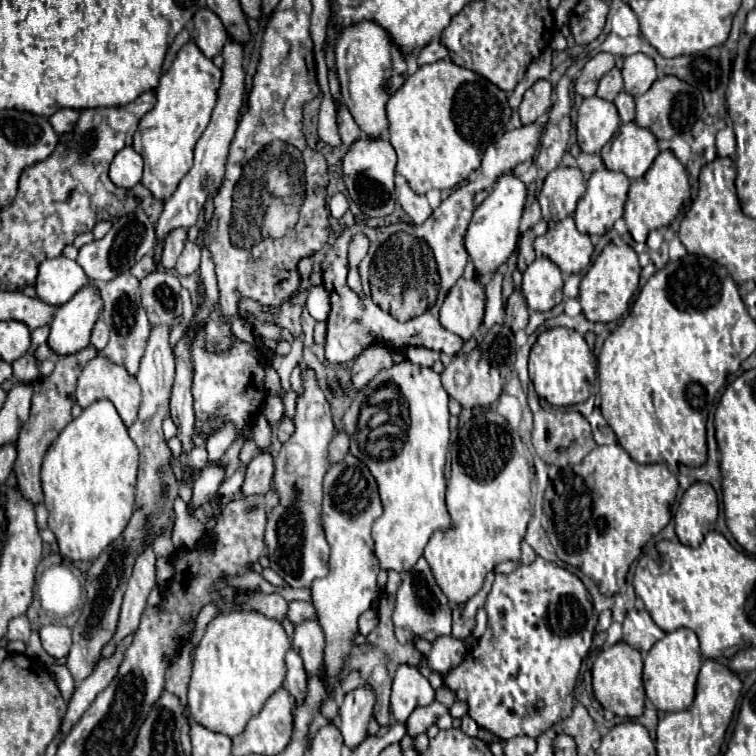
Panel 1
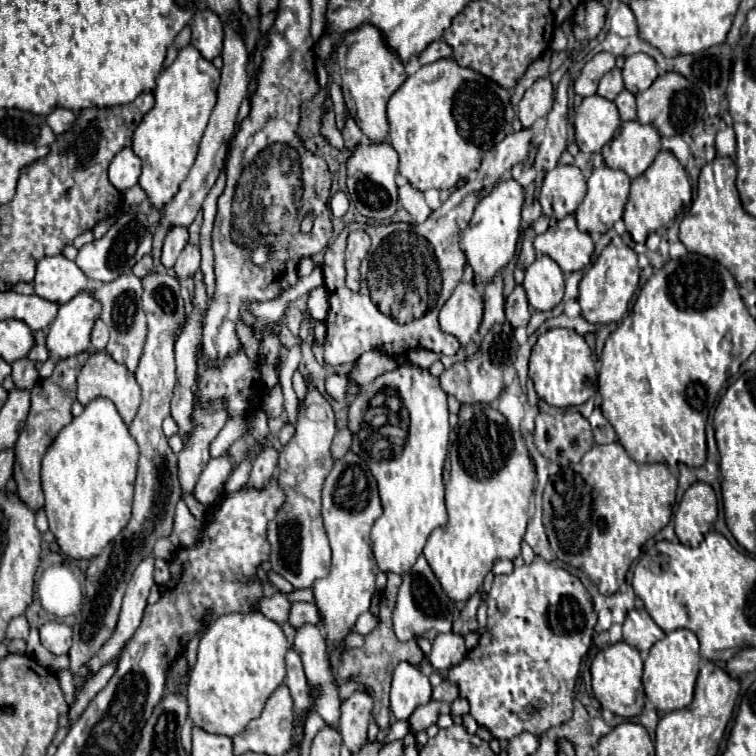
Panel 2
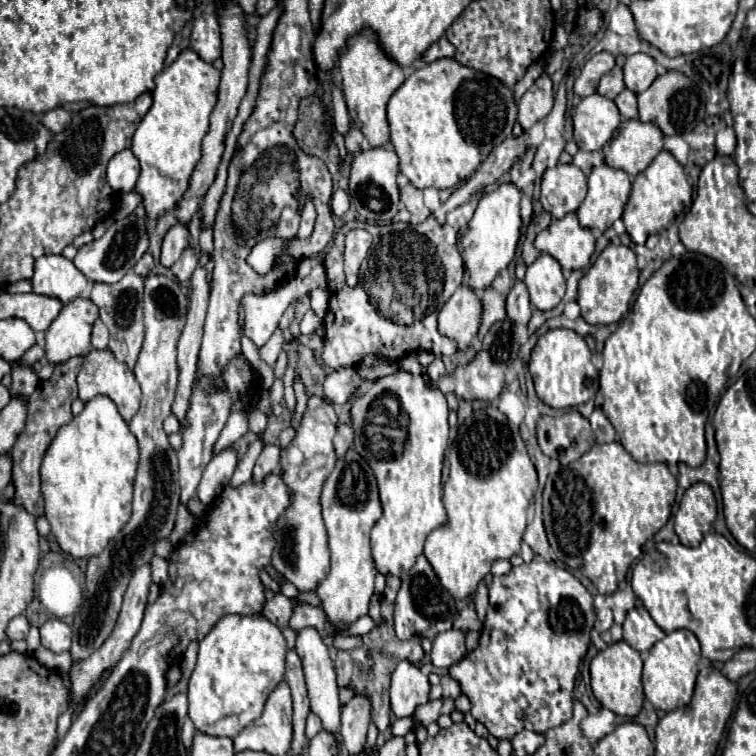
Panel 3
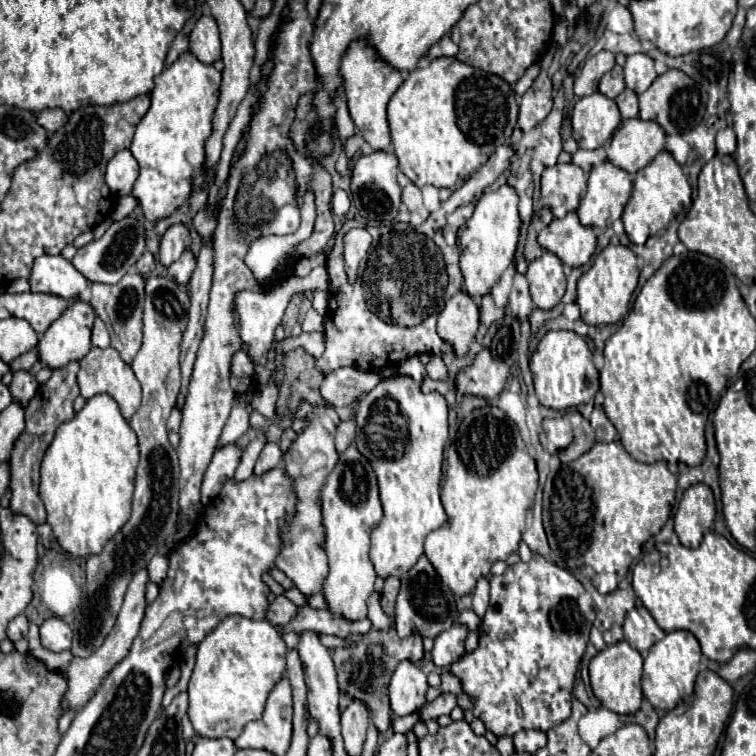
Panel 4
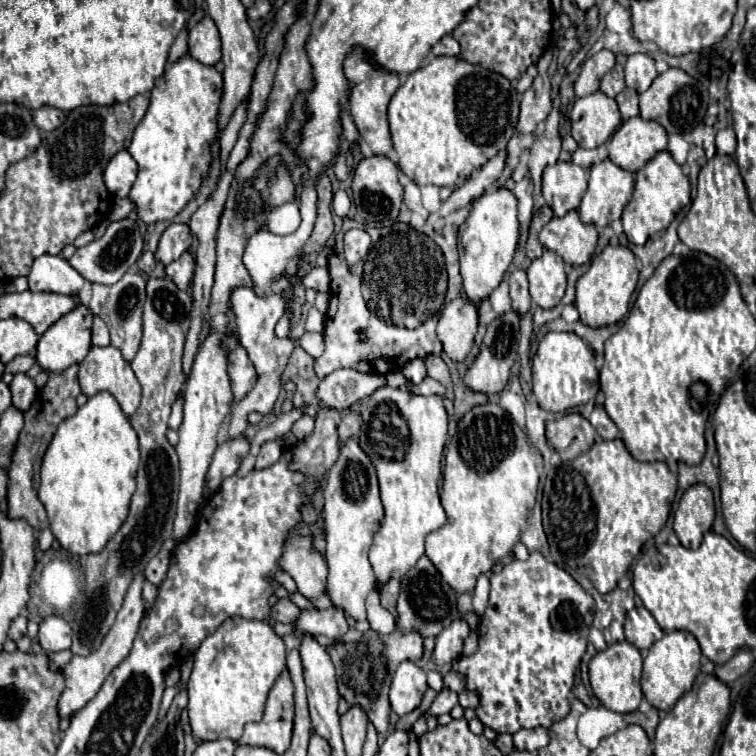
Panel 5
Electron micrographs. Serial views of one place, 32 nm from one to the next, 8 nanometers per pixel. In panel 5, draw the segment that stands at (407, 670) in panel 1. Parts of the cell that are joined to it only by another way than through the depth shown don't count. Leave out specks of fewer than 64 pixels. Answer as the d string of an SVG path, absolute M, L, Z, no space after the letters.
M410 660L402 662L396 670L396 674L392 678L392 686L390 686L392 710L398 716L412 712L416 706L420 706L426 690L428 690L426 672Z

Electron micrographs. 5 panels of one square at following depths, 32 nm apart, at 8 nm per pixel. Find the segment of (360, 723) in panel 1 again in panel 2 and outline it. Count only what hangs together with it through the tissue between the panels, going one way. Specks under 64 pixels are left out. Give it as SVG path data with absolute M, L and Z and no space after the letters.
M356 690L346 702L342 702L342 716L340 716L340 728L344 746L356 754L368 740L366 730L370 724L370 712L372 712L372 696L364 690Z

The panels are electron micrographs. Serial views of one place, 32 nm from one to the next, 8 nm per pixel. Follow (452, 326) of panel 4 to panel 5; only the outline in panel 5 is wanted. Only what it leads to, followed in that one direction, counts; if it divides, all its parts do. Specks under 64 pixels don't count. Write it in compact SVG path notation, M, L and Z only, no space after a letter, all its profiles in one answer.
M456 298L448 302L438 320L436 336L444 346L444 352L450 360L462 362L472 350L474 336L478 326L478 308L476 304L468 304L464 298Z

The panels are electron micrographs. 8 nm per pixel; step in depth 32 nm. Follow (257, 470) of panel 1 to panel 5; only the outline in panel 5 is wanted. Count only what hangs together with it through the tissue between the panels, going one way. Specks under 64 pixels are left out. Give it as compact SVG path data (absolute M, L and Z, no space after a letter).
M276 440L262 444L260 452L256 456L256 468L268 468L268 466L272 466L280 458L280 452L282 452L282 446L276 444Z

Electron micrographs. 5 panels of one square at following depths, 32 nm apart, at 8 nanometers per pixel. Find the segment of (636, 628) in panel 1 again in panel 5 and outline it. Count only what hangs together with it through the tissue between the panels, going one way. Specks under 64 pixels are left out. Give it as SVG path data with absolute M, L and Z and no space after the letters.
M638 606L626 614L624 634L626 640L634 644L640 652L646 652L656 640L664 636L662 628L656 624L652 614L644 606Z

